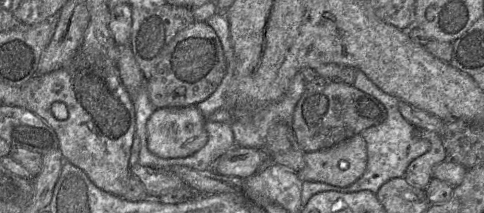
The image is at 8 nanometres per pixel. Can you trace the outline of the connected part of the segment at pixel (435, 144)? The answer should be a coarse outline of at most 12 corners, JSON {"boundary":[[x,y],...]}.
{"boundary":[[415,128],[430,149],[409,164],[404,177],[426,190],[433,168],[446,160],[438,133]]}

